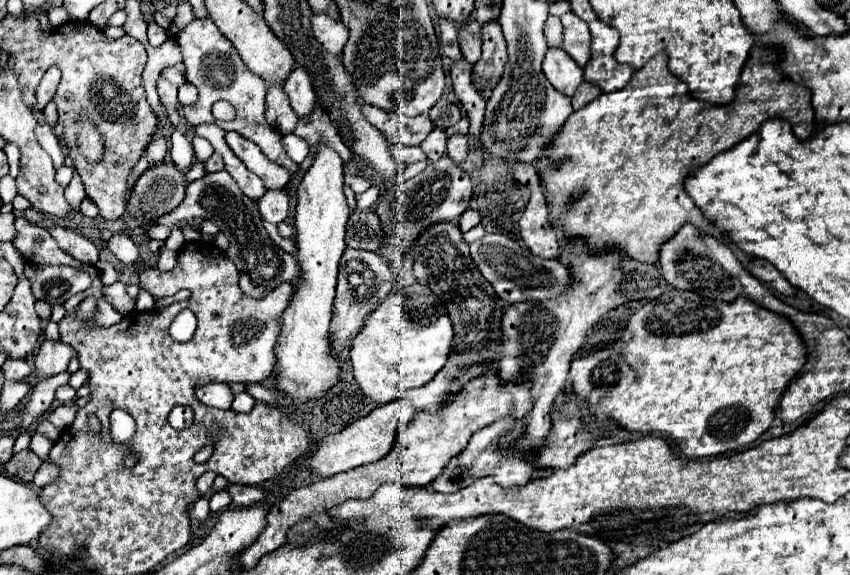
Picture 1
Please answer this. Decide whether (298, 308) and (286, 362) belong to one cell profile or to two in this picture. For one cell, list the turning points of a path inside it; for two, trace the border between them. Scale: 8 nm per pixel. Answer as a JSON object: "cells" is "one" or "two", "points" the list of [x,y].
{"cells":"one","points":[[292,351]]}

